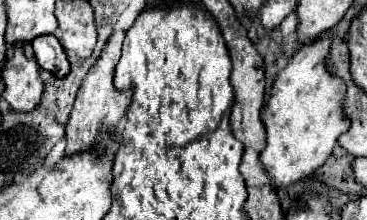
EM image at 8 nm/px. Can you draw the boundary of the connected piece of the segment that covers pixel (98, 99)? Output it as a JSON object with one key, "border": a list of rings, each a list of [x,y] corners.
{"border":[[[118,33],[118,35],[110,35],[98,61],[92,65],[92,69],[88,71],[88,75],[84,77],[82,85],[80,85],[80,91],[76,95],[76,101],[74,101],[74,107],[70,111],[70,119],[66,123],[66,153],[74,155],[76,151],[86,151],[94,139],[100,139],[104,133],[104,127],[110,123],[110,125],[122,125],[124,119],[126,119],[126,111],[132,103],[132,95],[130,91],[118,91],[112,83],[114,79],[114,67],[120,59],[120,49],[122,49],[122,39],[124,35]]]}

